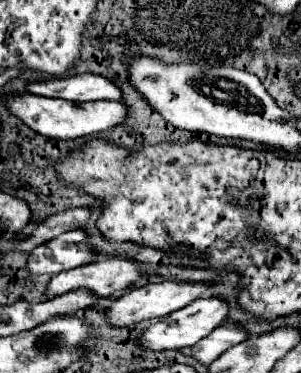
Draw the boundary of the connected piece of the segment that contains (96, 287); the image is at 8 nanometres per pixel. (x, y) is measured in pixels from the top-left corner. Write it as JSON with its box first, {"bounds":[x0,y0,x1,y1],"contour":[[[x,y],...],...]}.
{"bounds":[45,259,141,297],"contour":[[[101,259],[53,275],[45,287],[47,297],[59,297],[73,289],[89,289],[97,297],[111,297],[141,277],[141,263],[129,259]]]}

